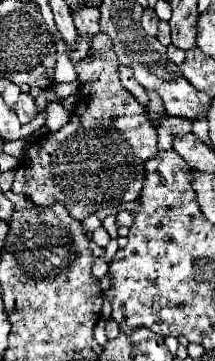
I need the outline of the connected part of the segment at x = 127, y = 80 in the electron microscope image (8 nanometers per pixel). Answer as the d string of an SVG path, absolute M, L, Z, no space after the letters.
M119 66L119 80L121 80L121 84L137 98L137 102L139 102L143 108L147 108L147 104L149 104L147 92L145 92L145 88L133 78L133 70L129 70L127 66Z

